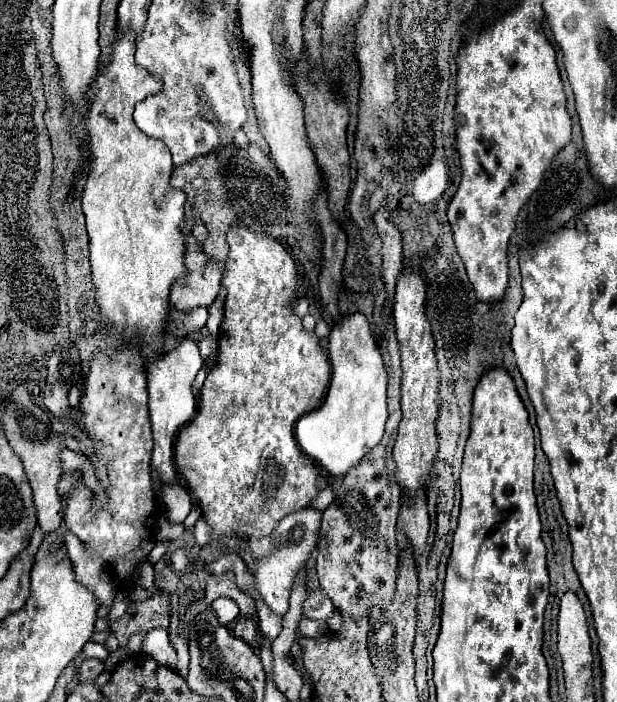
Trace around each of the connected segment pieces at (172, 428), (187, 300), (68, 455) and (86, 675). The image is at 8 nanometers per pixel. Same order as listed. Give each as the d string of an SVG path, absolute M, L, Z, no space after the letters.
M182 336L178 346L170 352L158 354L146 360L146 374L148 374L148 406L150 406L150 420L154 432L154 452L152 452L152 468L156 468L162 476L164 484L176 484L176 470L172 464L172 446L176 432L180 426L192 420L196 412L196 400L192 394L192 382L196 372L202 368L202 356L198 352L198 342L190 336Z
M186 234L186 280L182 284L174 284L170 292L170 302L178 310L192 310L196 306L210 306L220 290L222 268L212 262L194 240L192 234Z
M65 448L60 453L60 460L63 472L68 472L83 466L86 457Z
M84 658L78 666L78 678L80 682L92 682L100 672L104 672L104 662L102 660L92 660Z

